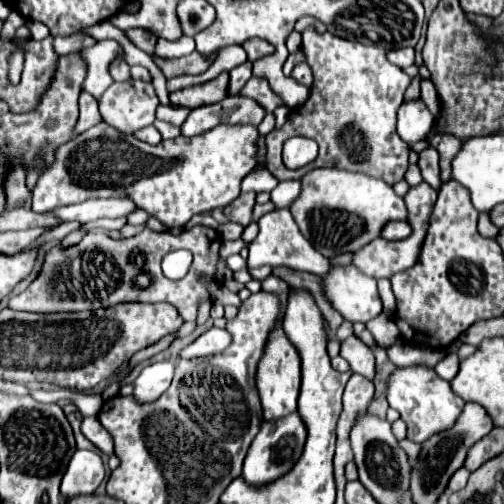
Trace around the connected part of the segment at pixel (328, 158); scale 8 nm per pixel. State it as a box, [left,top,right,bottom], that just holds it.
[264,26,412,184]

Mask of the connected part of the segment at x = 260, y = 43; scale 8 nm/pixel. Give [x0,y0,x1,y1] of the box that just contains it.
[242,38,274,62]

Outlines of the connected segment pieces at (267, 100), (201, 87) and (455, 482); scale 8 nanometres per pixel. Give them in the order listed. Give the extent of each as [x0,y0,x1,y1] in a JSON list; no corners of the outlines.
[[240,76,282,112],[170,72,228,108],[448,468,470,490]]

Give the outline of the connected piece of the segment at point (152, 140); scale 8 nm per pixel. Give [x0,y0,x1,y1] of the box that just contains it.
[136,126,162,144]

